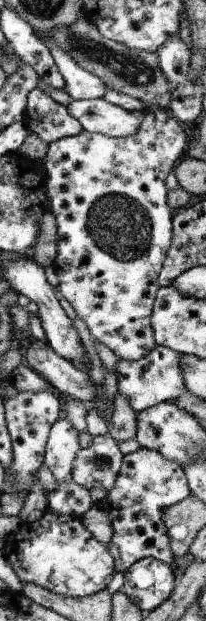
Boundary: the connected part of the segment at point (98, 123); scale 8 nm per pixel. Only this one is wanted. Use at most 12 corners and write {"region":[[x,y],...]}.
{"region":[[103,99],[67,107],[83,129],[122,139],[141,113]]}

